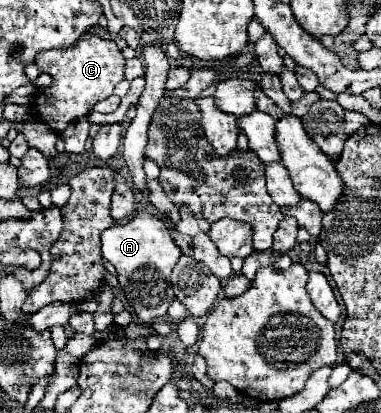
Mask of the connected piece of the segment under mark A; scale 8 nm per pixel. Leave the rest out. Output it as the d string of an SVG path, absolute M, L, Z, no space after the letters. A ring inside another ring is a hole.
M138 212L128 224L110 226L102 232L102 256L116 268L118 286L132 306L138 324L150 326L154 320L166 316L174 300L170 272L180 258L180 248L172 242L170 230L162 220L148 212Z

